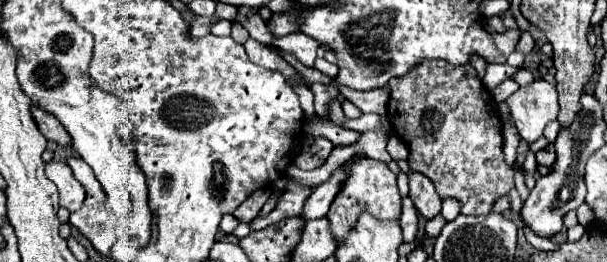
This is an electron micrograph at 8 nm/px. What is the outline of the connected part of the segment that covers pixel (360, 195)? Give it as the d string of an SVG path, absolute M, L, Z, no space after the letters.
M359 157L349 163L347 181L343 181L327 215L331 223L331 235L335 237L337 245L341 245L347 239L349 231L355 227L361 213L365 211L381 221L399 221L401 219L401 195L397 189L397 177L389 171L385 163L373 161L369 157Z

